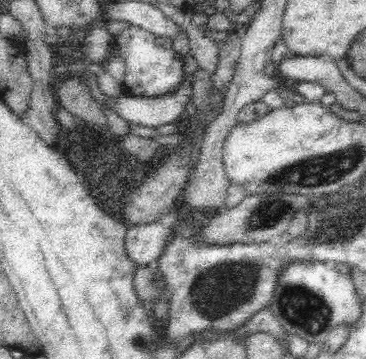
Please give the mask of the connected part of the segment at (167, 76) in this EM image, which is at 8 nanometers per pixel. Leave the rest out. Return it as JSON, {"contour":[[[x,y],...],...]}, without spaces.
{"contour":[[[129,26],[116,36],[115,48],[122,53],[125,62],[123,88],[131,95],[157,97],[173,93],[187,79],[184,76],[184,60],[175,52],[169,38],[155,36],[141,27]]]}

